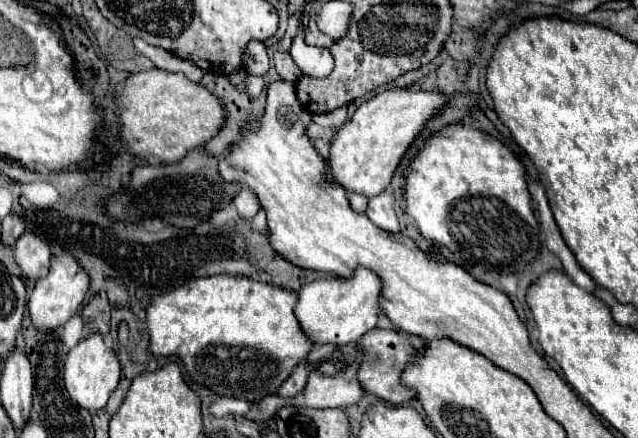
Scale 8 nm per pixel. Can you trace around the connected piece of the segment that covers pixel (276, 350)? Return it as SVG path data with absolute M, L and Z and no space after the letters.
M212 275L204 279L190 279L188 283L154 295L146 305L146 329L150 335L148 353L152 357L174 357L186 367L194 383L210 389L216 395L236 397L246 401L264 399L274 395L280 383L292 373L296 363L304 361L312 343L304 339L300 325L294 317L296 295L278 289L270 283L254 281L248 277Z

